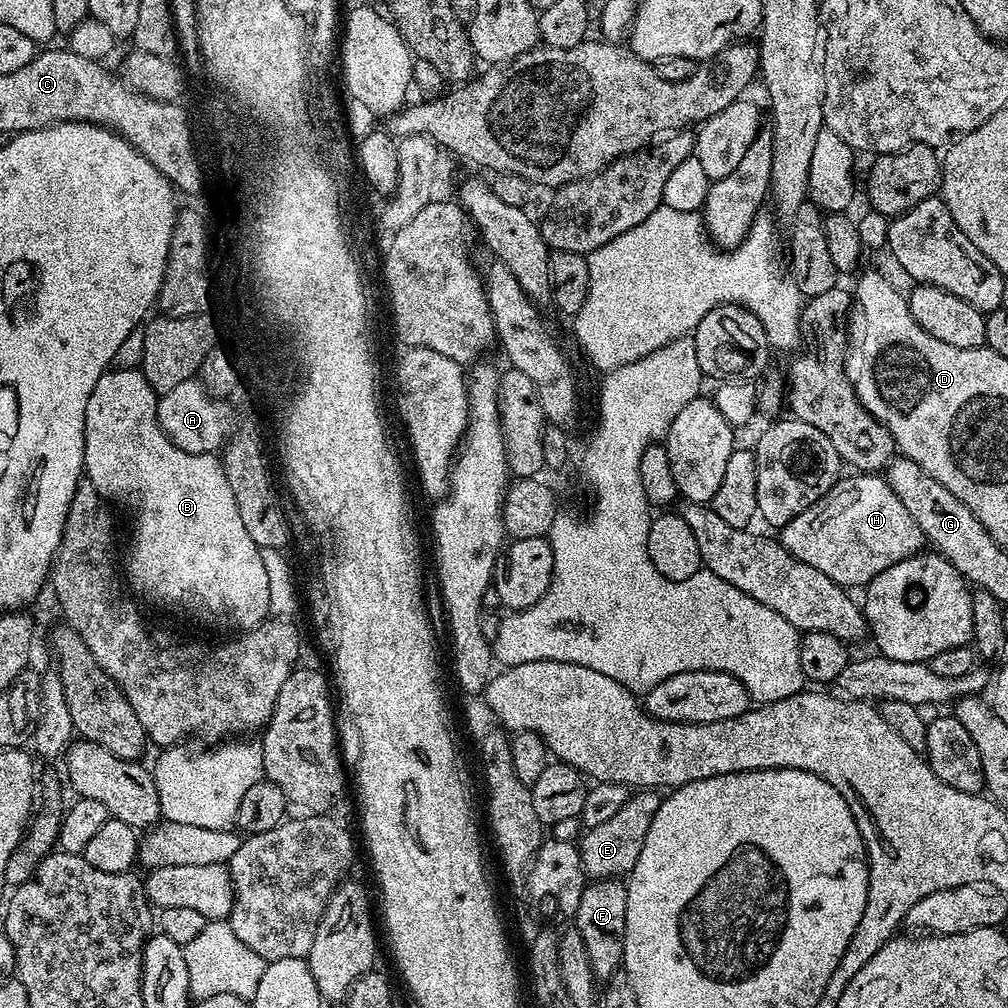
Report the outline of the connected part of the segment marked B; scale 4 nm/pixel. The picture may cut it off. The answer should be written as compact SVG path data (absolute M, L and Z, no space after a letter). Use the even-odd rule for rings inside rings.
M116 366L98 378L94 391L86 402L84 415L84 476L87 483L92 484L96 493L104 497L109 505L121 504L132 515L132 545L128 548L128 580L132 583L131 591L141 592L146 599L153 600L164 608L181 608L193 621L204 616L204 620L213 620L216 624L234 624L240 630L257 628L270 616L270 581L266 578L266 566L262 566L261 548L254 542L254 538L250 538L250 534L246 534L246 526L242 526L238 502L234 502L234 490L230 490L230 482L226 482L223 463L212 454L199 456L186 450L178 450L178 446L170 442L158 422L157 399L158 394L152 389L150 382L146 382L139 367Z

